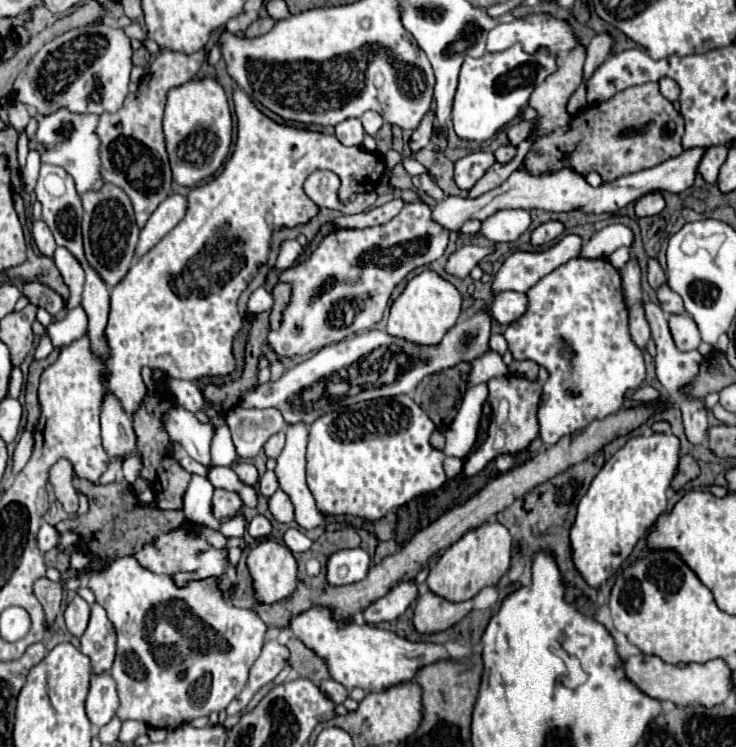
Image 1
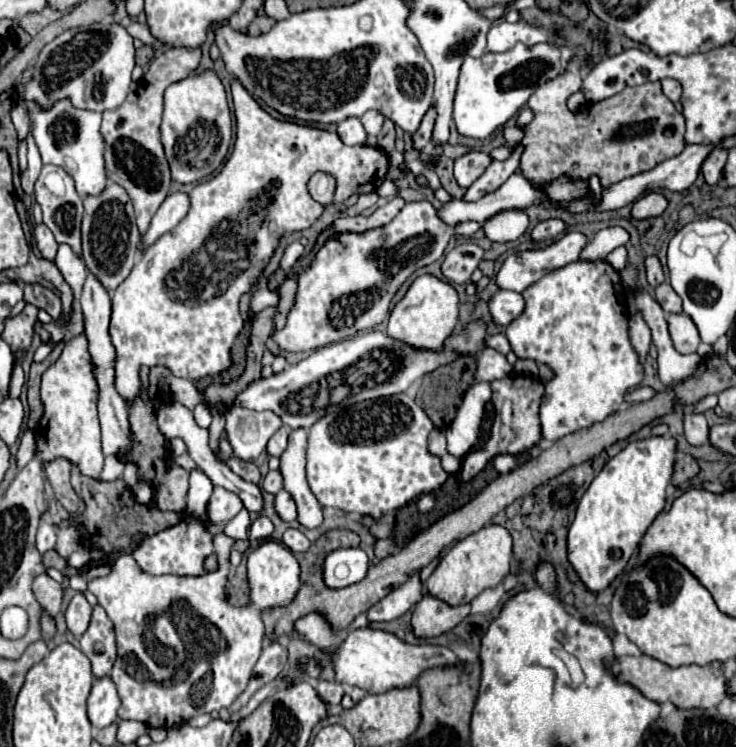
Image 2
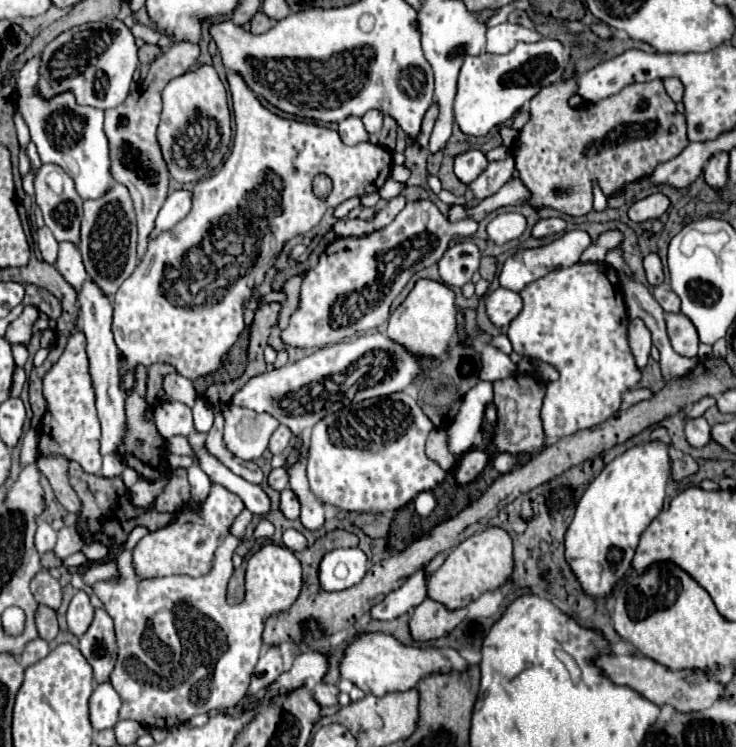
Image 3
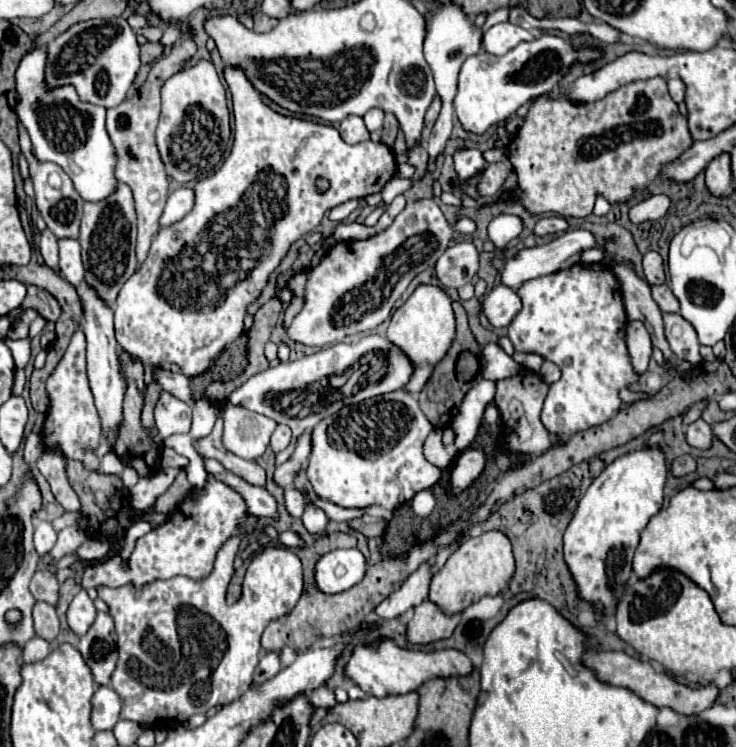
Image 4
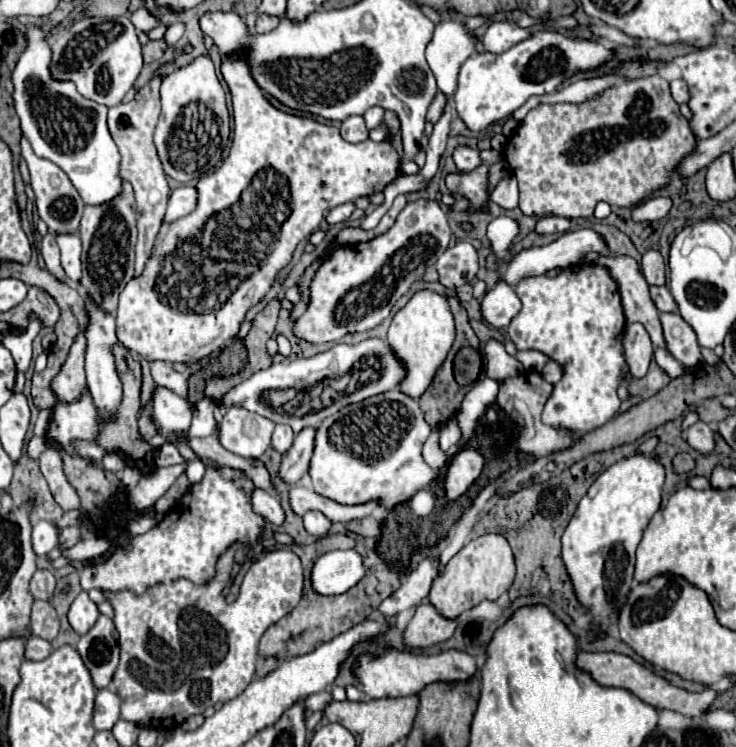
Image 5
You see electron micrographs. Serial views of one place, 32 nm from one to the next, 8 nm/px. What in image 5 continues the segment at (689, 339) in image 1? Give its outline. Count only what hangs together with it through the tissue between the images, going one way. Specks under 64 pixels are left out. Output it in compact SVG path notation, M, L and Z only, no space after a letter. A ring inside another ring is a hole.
M660 314L660 320L670 354L688 368L700 366L702 354L692 326L680 314Z

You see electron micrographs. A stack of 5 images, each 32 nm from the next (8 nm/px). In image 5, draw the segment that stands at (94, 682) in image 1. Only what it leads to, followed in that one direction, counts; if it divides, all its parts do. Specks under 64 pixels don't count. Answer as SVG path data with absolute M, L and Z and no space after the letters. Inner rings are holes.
M102 688L94 698L94 716L92 724L96 730L112 730L120 720L120 698L110 688Z

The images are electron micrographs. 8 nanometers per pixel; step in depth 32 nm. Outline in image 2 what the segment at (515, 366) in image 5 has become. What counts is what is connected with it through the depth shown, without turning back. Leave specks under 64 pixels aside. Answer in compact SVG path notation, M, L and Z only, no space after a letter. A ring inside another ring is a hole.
M484 348L476 360L476 372L474 372L474 380L476 382L492 382L504 376L510 376L512 366L506 362L506 356L492 350L492 348Z

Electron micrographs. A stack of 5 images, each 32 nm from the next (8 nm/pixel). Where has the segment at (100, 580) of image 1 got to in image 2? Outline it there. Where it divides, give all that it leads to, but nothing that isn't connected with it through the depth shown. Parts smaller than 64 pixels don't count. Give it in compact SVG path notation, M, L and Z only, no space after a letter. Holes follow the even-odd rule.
M226 534L214 536L214 548L218 550L220 570L206 576L154 576L138 568L130 554L124 554L112 562L110 574L94 578L88 582L88 590L98 598L98 604L106 610L114 624L118 638L118 658L110 672L116 684L122 708L118 710L120 720L140 720L152 728L174 728L188 722L194 716L210 714L214 710L228 708L248 686L252 668L260 656L264 640L262 610L272 608L272 604L292 602L300 586L300 566L292 550L274 544L260 544L250 552L248 558L248 582L250 582L250 604L244 608L230 606L226 602L226 576L228 576L228 556L232 548L232 538Z

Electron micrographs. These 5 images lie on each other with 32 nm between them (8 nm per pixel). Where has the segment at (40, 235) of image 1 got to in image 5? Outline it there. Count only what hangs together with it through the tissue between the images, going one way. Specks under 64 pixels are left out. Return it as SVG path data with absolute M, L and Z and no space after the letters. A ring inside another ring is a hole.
M48 232L44 238L42 238L42 246L40 246L40 254L46 262L46 268L58 278L58 280L66 280L66 274L60 266L60 252L58 252L58 246L56 246L56 238L52 232Z

